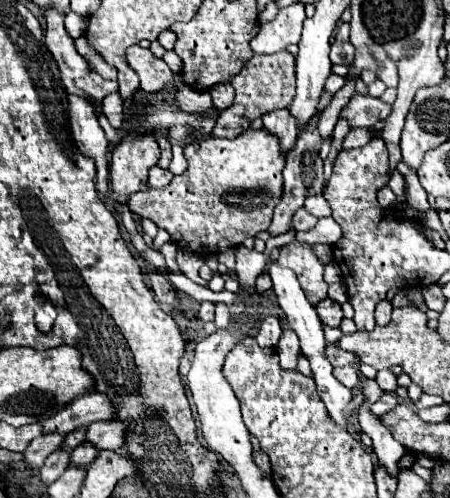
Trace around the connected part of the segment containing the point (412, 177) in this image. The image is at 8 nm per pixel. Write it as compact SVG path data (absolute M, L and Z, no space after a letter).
M400 161L400 163L396 165L396 169L404 175L404 179L406 179L406 183L408 183L406 201L408 201L414 209L418 209L418 211L428 211L428 209L430 209L430 203L428 203L428 193L426 193L426 191L424 191L424 187L420 185L416 171L408 169L408 165L406 165L404 161Z

